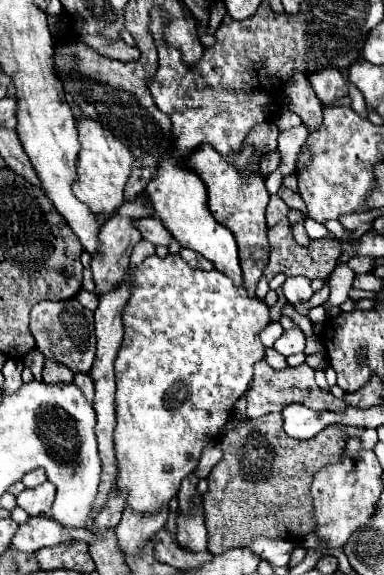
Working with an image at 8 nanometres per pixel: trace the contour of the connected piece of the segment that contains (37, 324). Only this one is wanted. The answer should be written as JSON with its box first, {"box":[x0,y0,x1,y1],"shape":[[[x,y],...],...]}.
{"box":[31,299,95,373],"shape":[[[77,299],[41,301],[31,311],[31,333],[37,349],[47,359],[57,359],[73,373],[89,373],[95,359],[95,325],[93,311],[85,309]]]}

